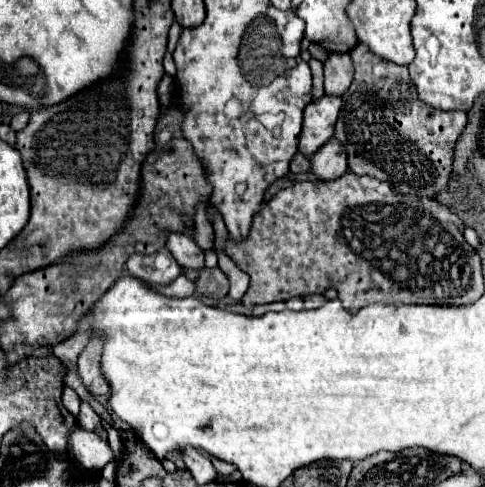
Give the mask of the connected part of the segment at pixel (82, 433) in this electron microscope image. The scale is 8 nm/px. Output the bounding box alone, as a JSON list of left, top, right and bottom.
[68,424,114,471]

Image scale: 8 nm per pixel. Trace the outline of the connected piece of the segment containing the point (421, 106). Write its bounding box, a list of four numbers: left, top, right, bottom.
[334,43,468,197]

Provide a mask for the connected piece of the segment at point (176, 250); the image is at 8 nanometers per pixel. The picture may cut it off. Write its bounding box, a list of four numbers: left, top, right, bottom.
[166,233,204,269]

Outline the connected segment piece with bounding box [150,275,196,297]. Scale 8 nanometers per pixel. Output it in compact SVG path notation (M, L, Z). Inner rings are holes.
M178 275L170 285L150 285L150 287L158 289L158 293L166 293L168 297L190 297L196 291L194 283L188 281L184 275Z

